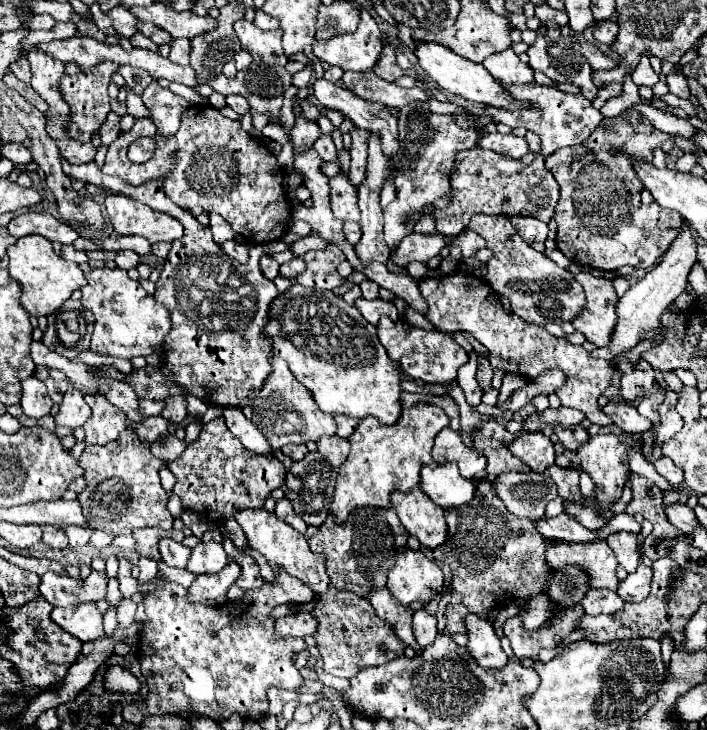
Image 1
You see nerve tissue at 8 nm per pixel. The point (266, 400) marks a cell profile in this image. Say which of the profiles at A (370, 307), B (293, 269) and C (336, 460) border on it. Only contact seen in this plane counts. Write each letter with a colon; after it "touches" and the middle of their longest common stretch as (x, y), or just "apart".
A: apart
B: apart
C: touches (325, 435)

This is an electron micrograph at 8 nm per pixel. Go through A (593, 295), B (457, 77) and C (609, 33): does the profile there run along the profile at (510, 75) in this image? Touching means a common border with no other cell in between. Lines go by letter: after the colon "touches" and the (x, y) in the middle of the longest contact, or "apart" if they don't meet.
A: apart
B: touches (489, 72)
C: apart

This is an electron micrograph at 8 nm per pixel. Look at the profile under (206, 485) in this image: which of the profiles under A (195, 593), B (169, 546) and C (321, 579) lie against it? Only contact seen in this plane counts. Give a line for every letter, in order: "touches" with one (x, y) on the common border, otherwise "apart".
A: apart
B: apart
C: touches (248, 508)

